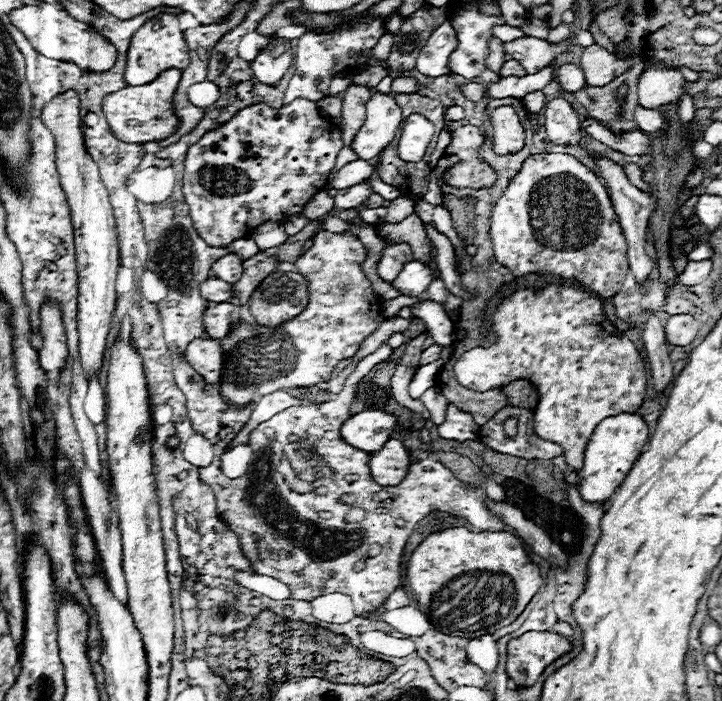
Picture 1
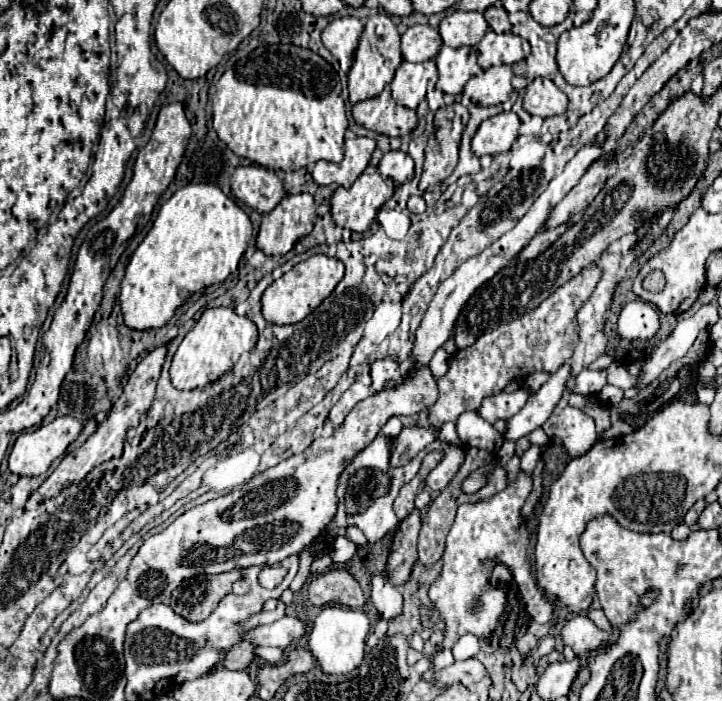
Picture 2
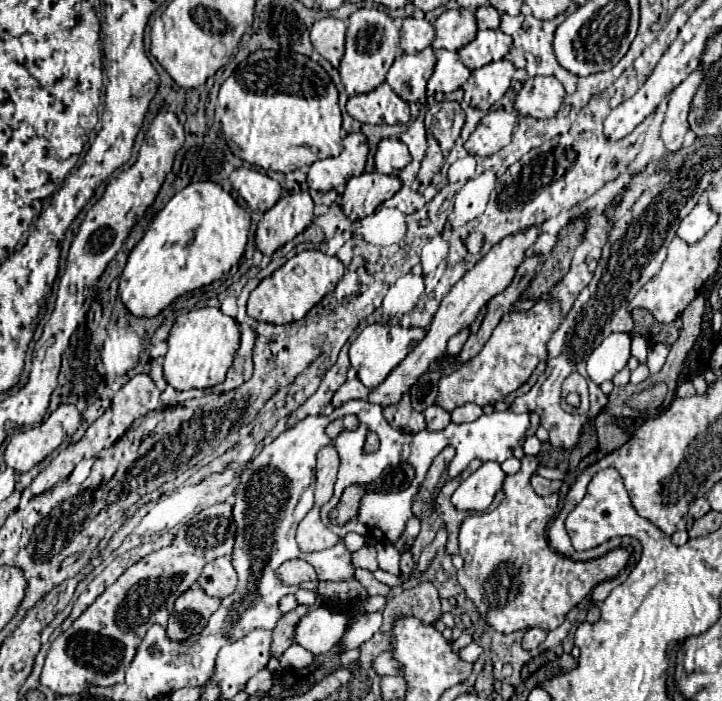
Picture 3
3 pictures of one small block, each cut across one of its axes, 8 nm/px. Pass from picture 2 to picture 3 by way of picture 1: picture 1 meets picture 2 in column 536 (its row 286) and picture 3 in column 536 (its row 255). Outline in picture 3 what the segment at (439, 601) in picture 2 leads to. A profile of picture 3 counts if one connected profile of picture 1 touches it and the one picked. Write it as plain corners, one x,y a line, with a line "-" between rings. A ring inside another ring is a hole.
525,455
521,459
520,470
514,475
506,476
506,480
504,480
502,486
504,500
500,502
500,506
492,512
472,514
460,526
458,540
460,540
460,556
464,558
464,566
458,570
458,582
464,588
466,596
476,604
480,616
496,632
502,632
502,634
510,634
516,630
528,630
534,626
538,626
546,632
558,628
564,622
570,608
574,608
578,602
582,602
584,596
590,594
590,590
596,584
618,576
618,572
628,562
628,552
624,548
616,548
600,558
585,562
570,560
550,548
546,528
556,518
558,496
542,498
532,490
530,476
538,467
537,456

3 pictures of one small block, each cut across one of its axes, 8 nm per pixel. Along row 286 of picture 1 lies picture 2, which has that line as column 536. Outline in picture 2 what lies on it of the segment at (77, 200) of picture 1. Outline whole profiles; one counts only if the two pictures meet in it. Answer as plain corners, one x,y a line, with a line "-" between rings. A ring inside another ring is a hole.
536,78
526,86
524,94
524,110
530,114
550,118
556,114
564,114
568,106
566,94
548,78

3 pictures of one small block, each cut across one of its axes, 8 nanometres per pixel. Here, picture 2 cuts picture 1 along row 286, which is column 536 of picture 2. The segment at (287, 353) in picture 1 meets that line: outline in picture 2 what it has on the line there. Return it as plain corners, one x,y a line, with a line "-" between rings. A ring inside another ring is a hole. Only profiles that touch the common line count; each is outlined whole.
596,264
586,266
578,276
562,284
554,294
550,294
536,310
524,314
518,320
498,326
496,330
480,336
472,346
458,350
450,358
448,372
438,380
440,398
430,408
432,428
440,428
444,422
456,422
458,416
466,410
476,410
484,396
492,396
504,390
516,372
556,372
566,360
572,358
572,352
580,340
576,310
588,300
588,294
596,288
602,278
602,270

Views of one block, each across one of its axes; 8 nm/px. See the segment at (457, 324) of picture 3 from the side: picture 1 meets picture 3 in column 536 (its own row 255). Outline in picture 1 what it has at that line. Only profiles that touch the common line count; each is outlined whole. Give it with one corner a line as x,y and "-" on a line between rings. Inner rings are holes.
228,254
228,256
224,256
222,260
216,260
216,262
212,264
210,274
212,274
214,278
220,278
220,280
228,282
228,284
234,284
234,282
238,282
240,276
242,276
242,258
236,256
236,254

